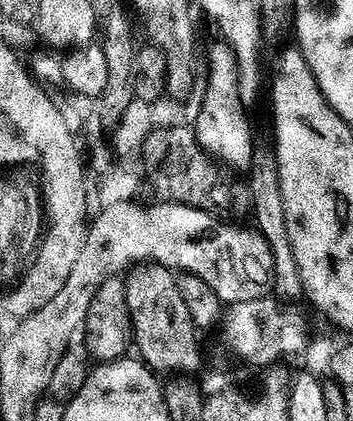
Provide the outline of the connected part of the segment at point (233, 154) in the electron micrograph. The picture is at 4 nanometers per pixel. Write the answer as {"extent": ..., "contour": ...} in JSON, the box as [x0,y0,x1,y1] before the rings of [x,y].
{"extent":[192,42,256,170],"contour":[[[225,42],[217,43],[210,48],[207,94],[204,95],[199,116],[192,125],[194,136],[207,155],[214,157],[219,165],[227,169],[246,170],[252,162],[256,136],[250,133],[250,120],[246,117],[247,105],[238,89],[238,62],[234,49]]]}

